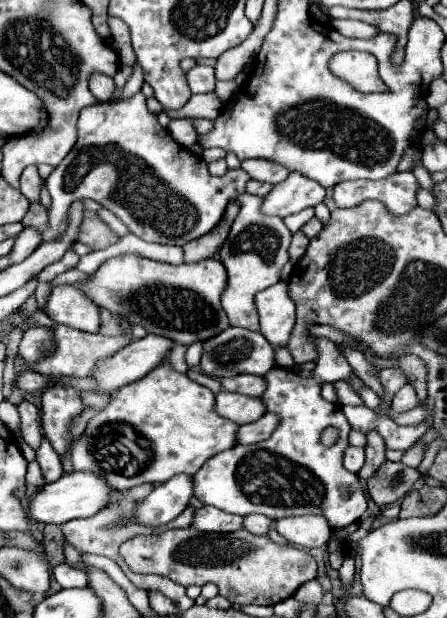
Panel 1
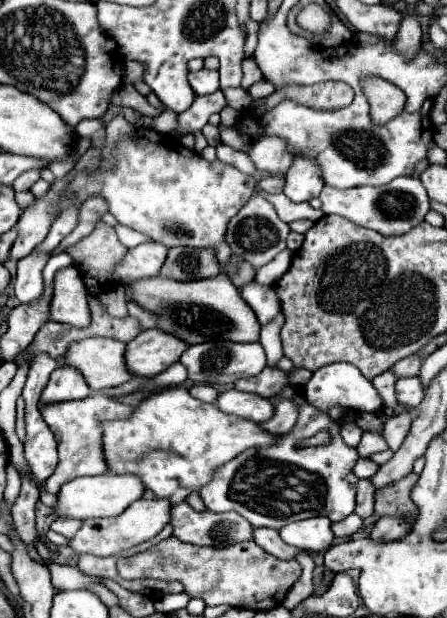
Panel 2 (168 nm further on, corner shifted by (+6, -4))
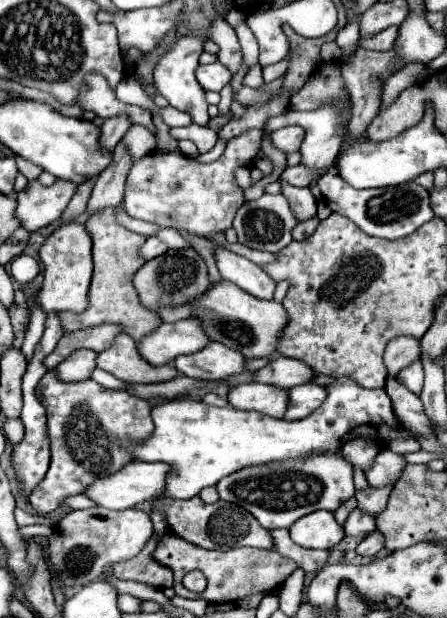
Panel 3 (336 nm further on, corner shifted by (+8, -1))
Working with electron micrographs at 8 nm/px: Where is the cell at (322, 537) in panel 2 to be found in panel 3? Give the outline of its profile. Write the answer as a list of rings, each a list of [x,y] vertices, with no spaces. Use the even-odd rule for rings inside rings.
[[[312,512],[290,526],[290,538],[304,548],[334,548],[342,538],[344,530],[334,520],[332,512]]]

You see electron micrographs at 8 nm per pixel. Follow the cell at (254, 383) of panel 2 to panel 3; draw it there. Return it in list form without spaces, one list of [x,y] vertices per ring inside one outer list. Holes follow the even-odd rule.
[[[282,356],[272,360],[268,366],[256,370],[252,376],[254,382],[280,386],[284,390],[298,384],[306,384],[310,382],[310,378],[312,378],[312,370],[304,362],[298,362],[294,358],[282,358]]]

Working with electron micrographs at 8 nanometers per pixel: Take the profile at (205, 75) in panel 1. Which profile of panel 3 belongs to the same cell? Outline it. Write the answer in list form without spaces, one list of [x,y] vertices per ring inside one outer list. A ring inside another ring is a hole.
[[[220,62],[198,66],[198,70],[196,70],[196,80],[200,82],[200,86],[204,90],[220,92],[224,88],[224,84],[230,82],[230,78],[232,78],[230,70],[226,66],[222,66]]]

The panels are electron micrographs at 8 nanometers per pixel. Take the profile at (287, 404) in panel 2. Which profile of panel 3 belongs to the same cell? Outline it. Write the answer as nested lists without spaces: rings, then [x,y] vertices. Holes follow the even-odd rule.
[[[300,384],[296,388],[288,390],[288,410],[284,414],[284,420],[300,420],[312,414],[322,402],[324,402],[326,390],[318,384]]]

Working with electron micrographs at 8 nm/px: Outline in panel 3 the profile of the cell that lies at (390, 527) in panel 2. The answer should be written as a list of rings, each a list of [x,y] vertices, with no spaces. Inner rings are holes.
[[[374,530],[356,546],[356,552],[360,556],[376,556],[382,548],[384,548],[384,536],[378,530]]]

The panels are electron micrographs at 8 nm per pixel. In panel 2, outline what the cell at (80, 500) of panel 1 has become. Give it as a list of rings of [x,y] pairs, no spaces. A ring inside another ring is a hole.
[[[106,473],[98,477],[76,477],[74,481],[68,481],[62,485],[58,493],[58,505],[56,513],[60,517],[74,517],[74,519],[86,519],[86,517],[114,517],[124,513],[134,501],[138,501],[144,495],[146,487],[142,485],[138,475],[126,473]]]

